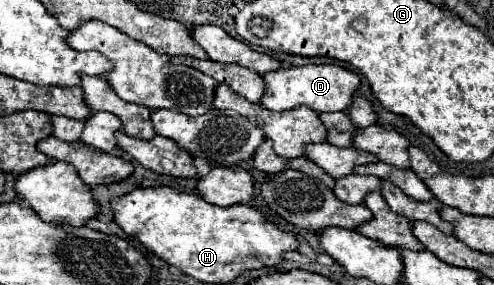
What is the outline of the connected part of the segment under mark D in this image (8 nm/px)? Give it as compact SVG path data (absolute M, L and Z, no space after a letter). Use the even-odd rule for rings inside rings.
M308 64L308 66L290 66L278 68L262 76L266 84L266 92L258 104L266 106L268 110L282 112L294 106L308 106L316 112L338 112L350 106L352 94L360 84L360 78L342 66L336 64Z

